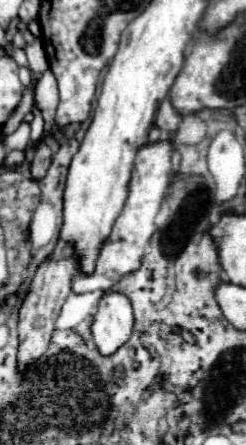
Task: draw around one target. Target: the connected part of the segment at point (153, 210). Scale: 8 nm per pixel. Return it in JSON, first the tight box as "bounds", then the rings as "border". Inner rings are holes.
{"bounds":[73,137,175,293],"border":[[[169,137],[159,139],[159,141],[149,141],[139,149],[137,159],[135,159],[133,177],[129,183],[129,197],[125,201],[121,215],[117,217],[117,221],[113,225],[113,237],[105,241],[105,245],[97,257],[97,263],[95,263],[95,271],[91,275],[77,273],[73,277],[75,293],[109,291],[119,277],[139,269],[141,259],[145,255],[145,247],[149,245],[149,239],[155,231],[155,215],[159,213],[165,191],[169,187],[169,177],[173,173],[173,151],[175,151],[175,147]]]}

